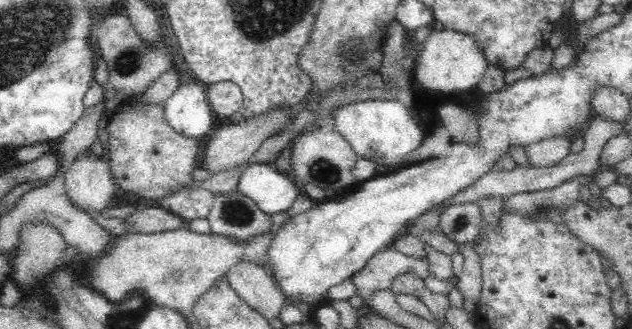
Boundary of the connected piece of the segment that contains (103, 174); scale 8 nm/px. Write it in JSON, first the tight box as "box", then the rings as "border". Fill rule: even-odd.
{"box":[64,149,115,216],"border":[[[91,149],[82,151],[65,168],[64,174],[65,189],[70,201],[84,212],[95,211],[106,216],[105,211],[113,207],[115,188],[103,158],[95,156]]]}

